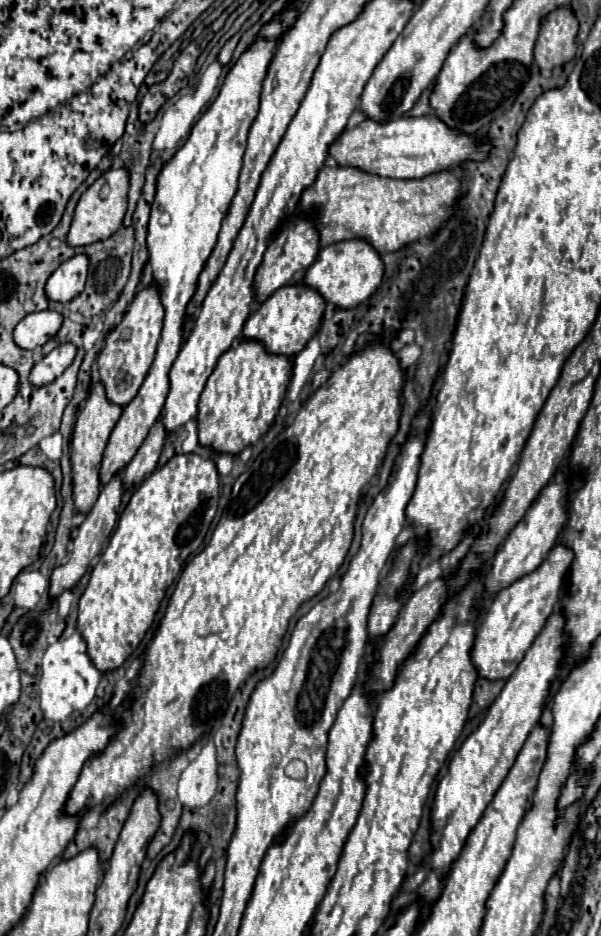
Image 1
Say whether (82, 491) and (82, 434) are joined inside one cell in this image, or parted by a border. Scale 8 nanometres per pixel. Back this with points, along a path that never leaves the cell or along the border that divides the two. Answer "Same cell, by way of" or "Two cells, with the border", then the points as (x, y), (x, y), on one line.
Same cell, by way of (90, 466), (79, 448)

